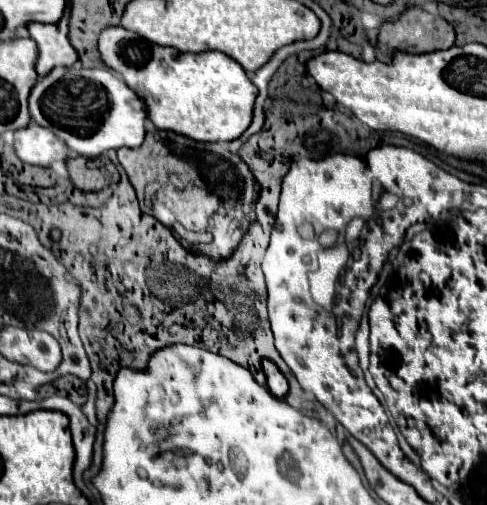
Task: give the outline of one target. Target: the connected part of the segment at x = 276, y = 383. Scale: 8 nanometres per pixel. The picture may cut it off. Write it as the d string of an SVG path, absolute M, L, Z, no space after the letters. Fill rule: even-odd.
M262 359L262 369L268 379L268 389L272 389L272 393L276 393L278 397L284 397L288 393L288 381L282 371L276 369L276 363L270 359Z

